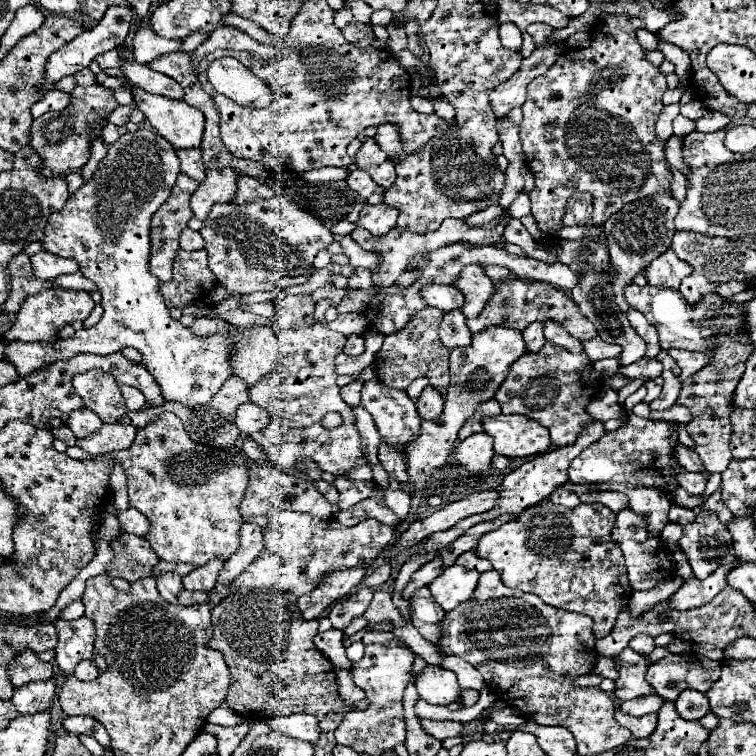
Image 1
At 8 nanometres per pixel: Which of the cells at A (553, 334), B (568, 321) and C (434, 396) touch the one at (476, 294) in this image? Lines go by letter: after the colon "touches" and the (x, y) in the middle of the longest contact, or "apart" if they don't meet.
A: apart
B: touches (484, 306)
C: apart

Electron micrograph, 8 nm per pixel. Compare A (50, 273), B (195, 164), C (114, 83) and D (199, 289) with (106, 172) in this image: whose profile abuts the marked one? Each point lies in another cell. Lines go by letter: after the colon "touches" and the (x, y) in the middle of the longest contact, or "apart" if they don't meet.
A: touches (64, 257)
B: touches (178, 158)
C: apart
D: touches (162, 296)

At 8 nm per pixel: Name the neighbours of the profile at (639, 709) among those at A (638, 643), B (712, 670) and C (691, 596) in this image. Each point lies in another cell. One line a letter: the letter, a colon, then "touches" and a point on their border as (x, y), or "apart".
A: apart
B: touches (660, 696)
C: apart

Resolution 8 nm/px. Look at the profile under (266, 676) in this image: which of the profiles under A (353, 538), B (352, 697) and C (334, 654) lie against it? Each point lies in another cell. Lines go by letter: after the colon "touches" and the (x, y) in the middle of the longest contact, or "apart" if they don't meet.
A: touches (265, 589)
B: touches (338, 693)
C: touches (321, 652)

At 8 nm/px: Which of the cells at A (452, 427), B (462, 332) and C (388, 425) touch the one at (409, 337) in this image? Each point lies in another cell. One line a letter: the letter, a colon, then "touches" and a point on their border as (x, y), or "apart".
A: touches (449, 374)
B: touches (439, 336)
C: touches (389, 385)

